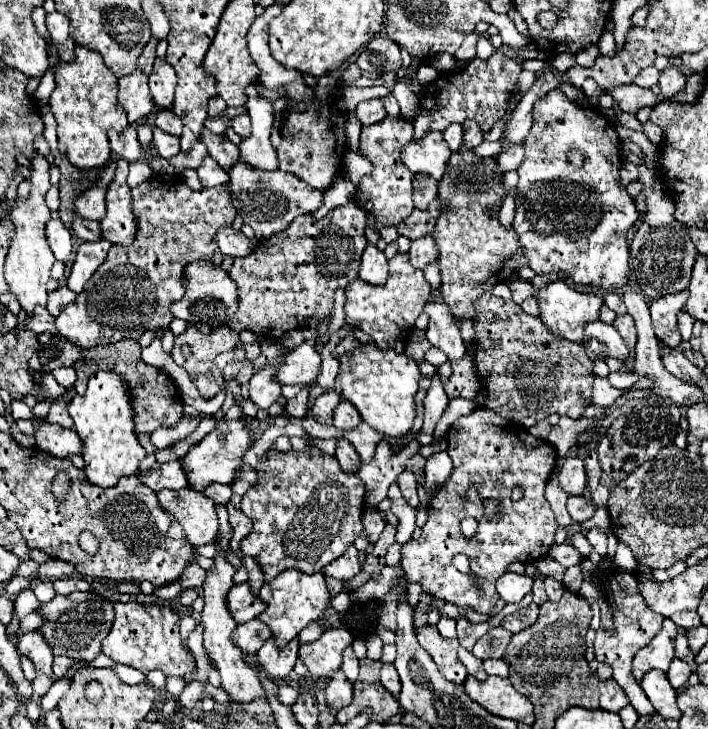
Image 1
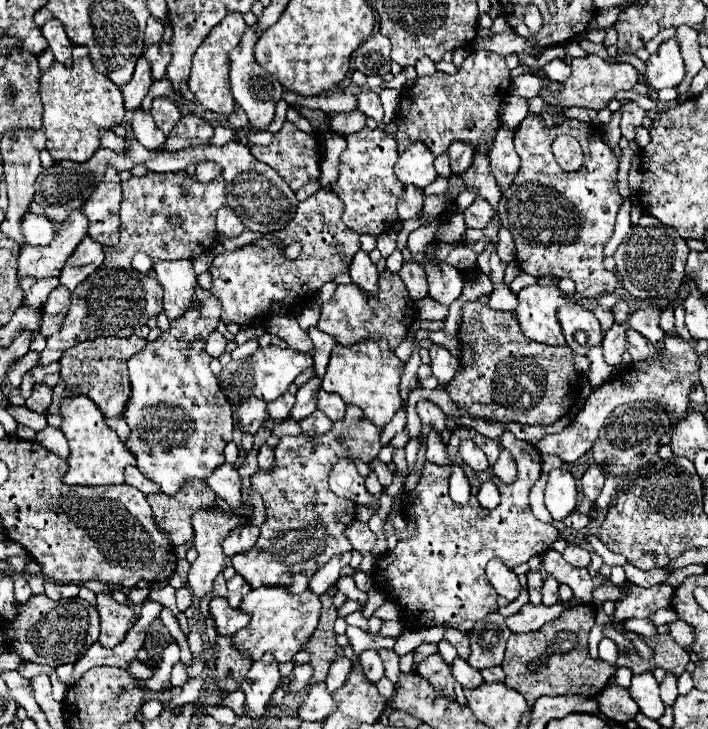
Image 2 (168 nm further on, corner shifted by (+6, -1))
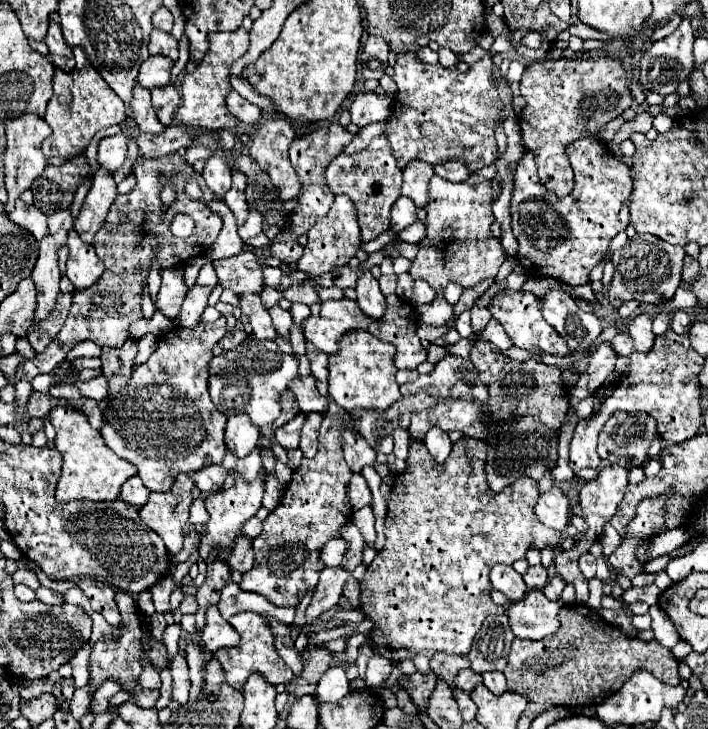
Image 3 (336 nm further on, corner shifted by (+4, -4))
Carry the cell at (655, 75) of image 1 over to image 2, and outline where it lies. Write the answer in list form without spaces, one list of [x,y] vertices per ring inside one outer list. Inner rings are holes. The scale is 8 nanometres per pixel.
[[[584,56],[584,58],[572,58],[572,74],[566,82],[562,82],[562,90],[560,92],[550,92],[548,88],[542,88],[540,90],[540,98],[550,106],[554,108],[556,112],[548,112],[548,110],[542,110],[540,116],[542,116],[542,124],[544,128],[554,128],[554,126],[560,126],[564,122],[564,116],[560,116],[562,112],[566,112],[568,108],[572,106],[582,106],[582,108],[592,108],[592,110],[602,110],[606,108],[606,104],[610,100],[616,98],[618,92],[622,90],[632,90],[632,86],[638,82],[638,72],[634,66],[630,64],[612,64],[612,62],[606,62],[602,60],[600,56]]]

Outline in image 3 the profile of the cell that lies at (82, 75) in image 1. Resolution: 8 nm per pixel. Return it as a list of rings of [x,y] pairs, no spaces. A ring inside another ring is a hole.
[[[74,47],[74,59],[76,67],[74,71],[66,73],[62,69],[54,71],[54,95],[48,101],[46,107],[46,123],[52,127],[52,135],[42,143],[44,157],[60,157],[60,159],[72,159],[86,151],[90,139],[102,131],[104,127],[110,127],[114,123],[124,123],[126,119],[126,105],[110,87],[106,87],[106,81],[94,71],[90,61],[86,59],[82,47]]]

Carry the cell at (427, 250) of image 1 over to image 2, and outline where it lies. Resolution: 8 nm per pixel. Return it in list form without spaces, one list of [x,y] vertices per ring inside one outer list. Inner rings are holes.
[[[404,262],[402,272],[400,272],[400,278],[404,280],[404,284],[406,284],[412,300],[422,300],[424,296],[428,296],[426,274],[424,274],[424,268],[420,264]]]

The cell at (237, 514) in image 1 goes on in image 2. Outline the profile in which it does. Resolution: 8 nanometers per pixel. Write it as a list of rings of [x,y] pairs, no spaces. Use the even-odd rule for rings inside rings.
[[[244,526],[244,528],[236,528],[236,532],[232,532],[228,536],[228,540],[224,540],[224,554],[228,558],[234,558],[238,554],[246,554],[254,548],[256,540],[258,540],[258,526]]]

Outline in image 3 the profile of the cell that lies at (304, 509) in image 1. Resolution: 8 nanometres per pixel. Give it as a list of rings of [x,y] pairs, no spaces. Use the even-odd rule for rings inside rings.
[[[330,400],[328,411],[324,415],[324,423],[320,427],[320,435],[318,435],[318,453],[314,459],[302,459],[300,467],[294,471],[292,481],[286,485],[282,499],[278,503],[278,507],[274,511],[270,511],[268,519],[264,521],[264,531],[262,535],[258,535],[254,539],[254,553],[256,553],[256,561],[254,567],[246,573],[242,573],[242,589],[244,591],[252,591],[252,593],[260,593],[264,595],[270,603],[274,603],[276,607],[296,607],[300,603],[300,599],[312,591],[318,583],[320,571],[324,569],[324,563],[320,559],[322,547],[340,535],[340,527],[346,525],[352,517],[352,505],[348,501],[348,481],[350,481],[350,467],[344,461],[344,449],[342,449],[342,431],[350,429],[352,433],[358,433],[354,427],[354,419],[350,417],[350,413],[344,407],[338,406],[334,401]]]

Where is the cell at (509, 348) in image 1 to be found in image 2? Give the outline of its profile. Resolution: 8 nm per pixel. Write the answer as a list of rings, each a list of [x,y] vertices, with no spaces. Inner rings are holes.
[[[464,302],[462,312],[462,326],[458,332],[458,340],[462,346],[460,368],[452,384],[446,386],[446,392],[458,406],[458,410],[462,410],[468,416],[482,418],[490,424],[554,424],[570,412],[570,408],[576,404],[580,396],[580,374],[574,368],[572,350],[568,346],[552,348],[528,340],[516,326],[516,320],[512,320],[512,312],[498,312],[480,302]]]

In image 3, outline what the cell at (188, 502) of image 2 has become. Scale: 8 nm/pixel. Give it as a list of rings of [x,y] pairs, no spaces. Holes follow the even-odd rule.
[[[178,475],[172,489],[168,493],[150,493],[150,499],[144,507],[140,507],[140,519],[152,529],[156,531],[164,543],[166,543],[166,549],[176,555],[180,549],[182,549],[182,543],[184,543],[184,527],[188,525],[188,509],[192,505],[192,489],[194,489],[194,483],[190,479],[190,475]]]

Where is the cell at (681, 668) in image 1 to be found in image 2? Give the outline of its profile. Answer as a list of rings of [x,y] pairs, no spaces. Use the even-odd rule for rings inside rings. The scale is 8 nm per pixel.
[[[666,674],[662,686],[660,686],[660,696],[662,696],[662,702],[664,706],[672,706],[678,698],[678,688],[676,688],[676,676],[672,674]]]

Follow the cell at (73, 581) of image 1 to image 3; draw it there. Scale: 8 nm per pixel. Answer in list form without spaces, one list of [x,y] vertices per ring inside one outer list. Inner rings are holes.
[[[40,587],[40,589],[36,591],[36,599],[40,599],[40,601],[46,603],[46,605],[62,605],[62,603],[64,603],[64,597],[62,597],[60,593],[48,589],[48,587]]]

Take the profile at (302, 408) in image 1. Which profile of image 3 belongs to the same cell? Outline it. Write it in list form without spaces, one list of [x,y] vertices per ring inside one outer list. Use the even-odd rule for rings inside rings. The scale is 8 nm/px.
[[[286,393],[286,395],[282,397],[282,413],[280,413],[280,417],[274,421],[274,427],[280,427],[280,425],[288,423],[296,413],[298,413],[298,403],[296,403],[296,399],[294,399],[290,393]]]

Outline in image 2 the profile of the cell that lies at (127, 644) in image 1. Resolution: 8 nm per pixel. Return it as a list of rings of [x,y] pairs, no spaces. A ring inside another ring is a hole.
[[[100,592],[98,596],[98,616],[100,616],[100,638],[98,642],[104,648],[114,648],[124,640],[128,628],[136,622],[130,606],[118,604],[110,592]]]

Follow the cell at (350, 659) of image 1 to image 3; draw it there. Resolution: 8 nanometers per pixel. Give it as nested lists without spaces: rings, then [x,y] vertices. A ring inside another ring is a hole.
[[[332,665],[318,681],[316,697],[320,703],[334,703],[350,691],[350,681],[346,677],[344,665]]]

